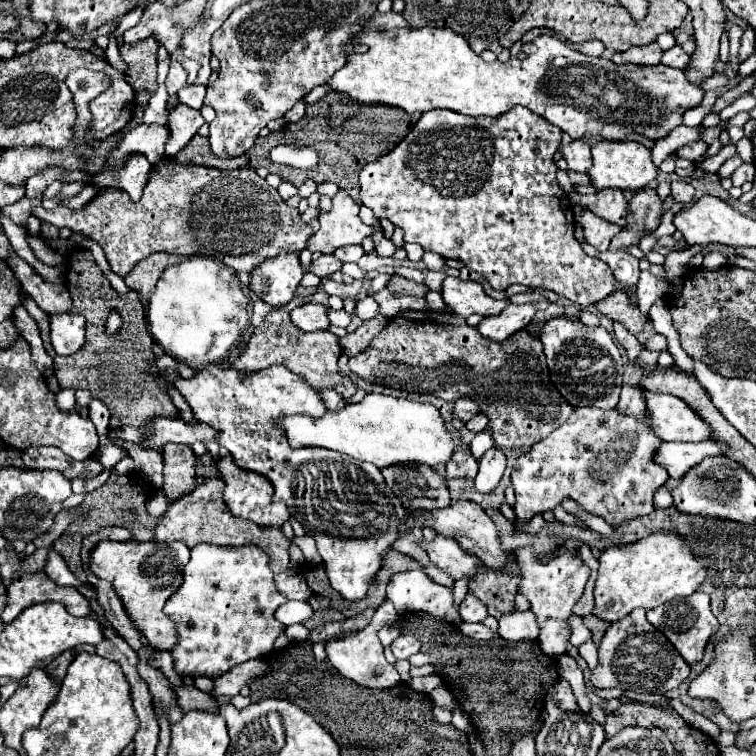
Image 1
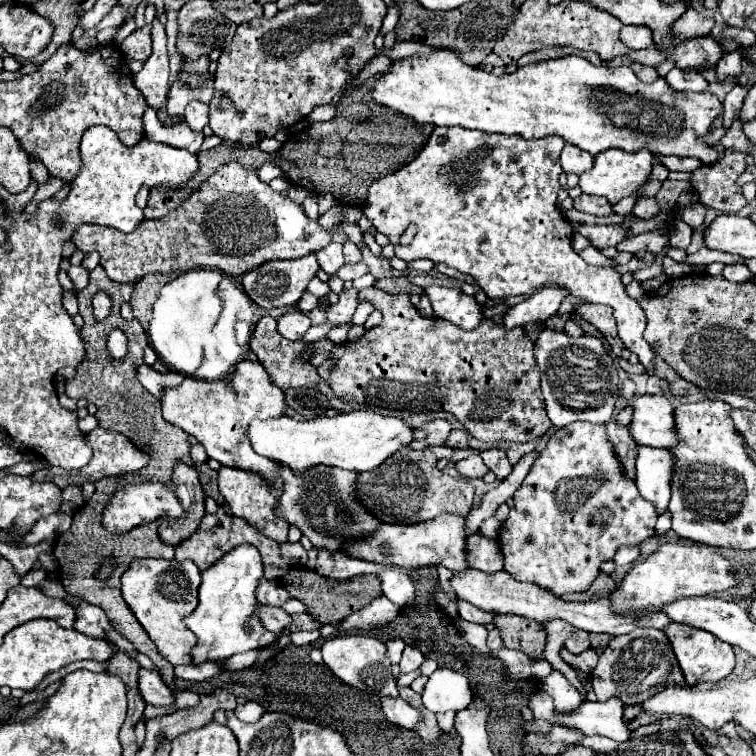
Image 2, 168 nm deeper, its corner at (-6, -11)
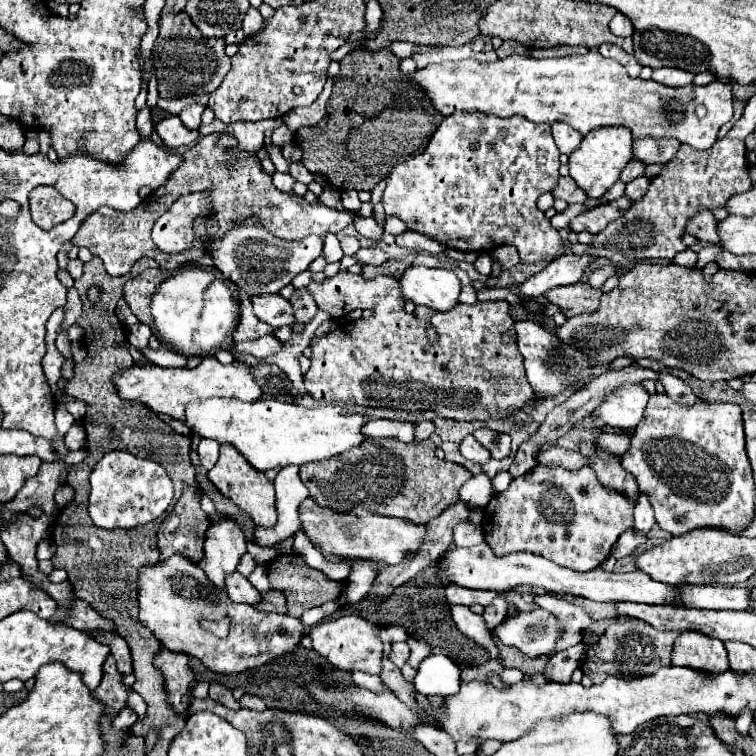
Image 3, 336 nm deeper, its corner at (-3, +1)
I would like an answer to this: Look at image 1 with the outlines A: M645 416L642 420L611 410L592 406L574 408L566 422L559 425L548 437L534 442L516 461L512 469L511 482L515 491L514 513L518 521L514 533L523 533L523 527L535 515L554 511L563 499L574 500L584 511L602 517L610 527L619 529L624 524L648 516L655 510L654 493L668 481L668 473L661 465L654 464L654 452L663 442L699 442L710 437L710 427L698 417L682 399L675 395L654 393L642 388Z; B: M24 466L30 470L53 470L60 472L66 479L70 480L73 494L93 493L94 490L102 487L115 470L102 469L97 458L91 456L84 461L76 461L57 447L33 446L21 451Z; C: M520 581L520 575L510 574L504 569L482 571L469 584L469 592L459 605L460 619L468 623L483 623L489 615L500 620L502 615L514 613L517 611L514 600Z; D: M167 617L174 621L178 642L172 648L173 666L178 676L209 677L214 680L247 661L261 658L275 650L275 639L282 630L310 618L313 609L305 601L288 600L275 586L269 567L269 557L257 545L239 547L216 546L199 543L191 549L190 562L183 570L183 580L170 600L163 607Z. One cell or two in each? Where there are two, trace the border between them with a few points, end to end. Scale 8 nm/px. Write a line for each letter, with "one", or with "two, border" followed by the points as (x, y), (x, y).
A: two, border (646, 415), (646, 422), (650, 430), (663, 441)
B: two, border (103, 470), (91, 478), (76, 477), (70, 480)
C: two, border (468, 592), (471, 592), (485, 605), (489, 614)
D: two, border (289, 600), (286, 600), (273, 613), (273, 616), (285, 626)

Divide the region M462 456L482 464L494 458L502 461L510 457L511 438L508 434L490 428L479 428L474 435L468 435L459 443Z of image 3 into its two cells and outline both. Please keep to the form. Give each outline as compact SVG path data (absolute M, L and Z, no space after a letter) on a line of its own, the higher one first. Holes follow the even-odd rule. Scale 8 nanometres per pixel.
M479 428L474 433L477 442L489 450L491 458L502 461L510 457L511 438L490 428Z
M468 435L466 438L463 438L459 443L459 451L462 456L473 462L478 462L478 464L482 464L490 460L491 455L487 448L484 448L480 442L477 442L475 435Z

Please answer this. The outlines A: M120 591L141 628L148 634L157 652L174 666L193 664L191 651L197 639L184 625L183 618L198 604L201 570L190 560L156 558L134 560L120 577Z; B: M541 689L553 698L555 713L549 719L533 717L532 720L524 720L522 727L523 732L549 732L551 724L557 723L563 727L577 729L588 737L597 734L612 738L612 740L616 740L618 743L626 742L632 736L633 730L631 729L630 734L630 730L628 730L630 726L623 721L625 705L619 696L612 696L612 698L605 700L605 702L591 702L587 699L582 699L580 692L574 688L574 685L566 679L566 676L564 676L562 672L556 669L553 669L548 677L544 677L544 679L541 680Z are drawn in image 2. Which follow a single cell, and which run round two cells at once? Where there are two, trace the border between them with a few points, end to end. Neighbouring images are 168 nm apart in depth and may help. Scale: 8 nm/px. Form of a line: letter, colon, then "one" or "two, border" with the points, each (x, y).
A: one
B: two, border (584, 699), (577, 708), (569, 712), (555, 713)

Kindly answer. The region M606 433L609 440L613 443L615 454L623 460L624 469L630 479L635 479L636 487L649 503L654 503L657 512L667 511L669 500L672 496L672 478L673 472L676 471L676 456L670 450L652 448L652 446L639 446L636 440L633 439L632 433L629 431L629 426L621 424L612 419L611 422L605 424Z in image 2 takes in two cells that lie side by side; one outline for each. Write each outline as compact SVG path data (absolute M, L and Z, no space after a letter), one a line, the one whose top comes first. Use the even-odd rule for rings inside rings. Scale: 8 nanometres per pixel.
M614 419L605 424L605 426L608 438L612 441L613 448L615 448L615 454L617 454L620 460L623 460L627 476L630 479L635 479L635 460L639 444L633 439L632 433L629 431L629 426L616 422Z
M639 446L635 460L635 482L640 495L654 503L657 512L667 511L672 496L676 456L670 450Z

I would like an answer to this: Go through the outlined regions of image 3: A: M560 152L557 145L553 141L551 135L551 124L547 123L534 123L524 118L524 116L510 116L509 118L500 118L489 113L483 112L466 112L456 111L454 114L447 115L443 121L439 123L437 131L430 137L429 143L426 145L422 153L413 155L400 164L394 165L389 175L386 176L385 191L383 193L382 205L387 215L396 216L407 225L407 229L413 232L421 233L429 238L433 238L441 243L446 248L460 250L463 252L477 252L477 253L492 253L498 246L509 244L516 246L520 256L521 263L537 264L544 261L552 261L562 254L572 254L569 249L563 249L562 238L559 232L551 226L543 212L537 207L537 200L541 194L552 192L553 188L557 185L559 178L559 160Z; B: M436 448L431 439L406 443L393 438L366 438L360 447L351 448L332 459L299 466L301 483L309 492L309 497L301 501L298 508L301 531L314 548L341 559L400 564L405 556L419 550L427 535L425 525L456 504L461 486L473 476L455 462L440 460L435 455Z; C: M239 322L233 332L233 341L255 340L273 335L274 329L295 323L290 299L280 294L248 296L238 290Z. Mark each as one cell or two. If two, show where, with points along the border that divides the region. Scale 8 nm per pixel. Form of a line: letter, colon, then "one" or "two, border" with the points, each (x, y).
A: one
B: two, border (309, 497), (320, 507), (332, 510), (346, 512), (359, 506), (381, 515), (424, 525)
C: two, border (250, 297), (254, 315), (274, 328)

